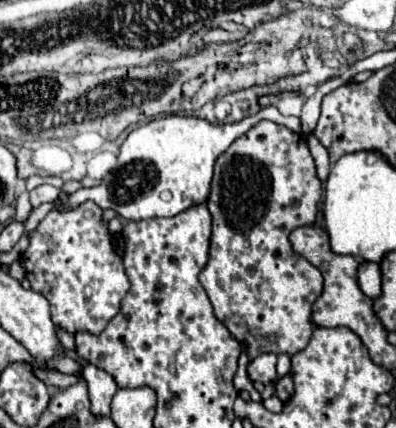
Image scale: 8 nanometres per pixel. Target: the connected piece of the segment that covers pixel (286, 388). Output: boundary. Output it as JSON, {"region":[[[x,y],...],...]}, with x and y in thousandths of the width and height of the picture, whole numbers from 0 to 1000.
{"region":[[[727,869],[722,879],[697,888],[697,925],[707,935],[727,935],[737,925],[737,916],[742,916],[742,893],[737,893],[737,874]]]}

